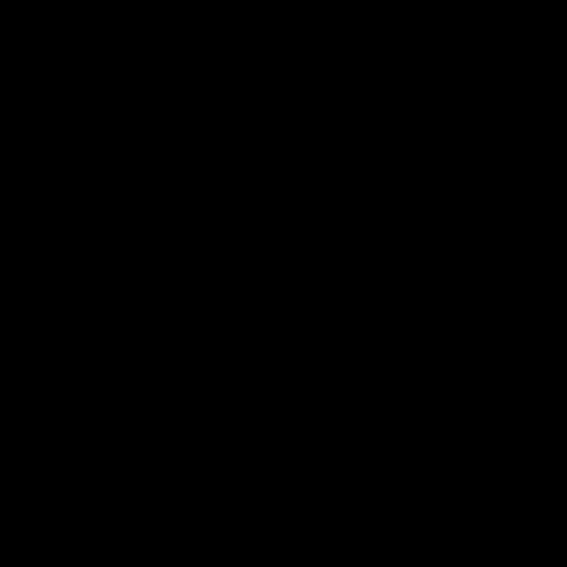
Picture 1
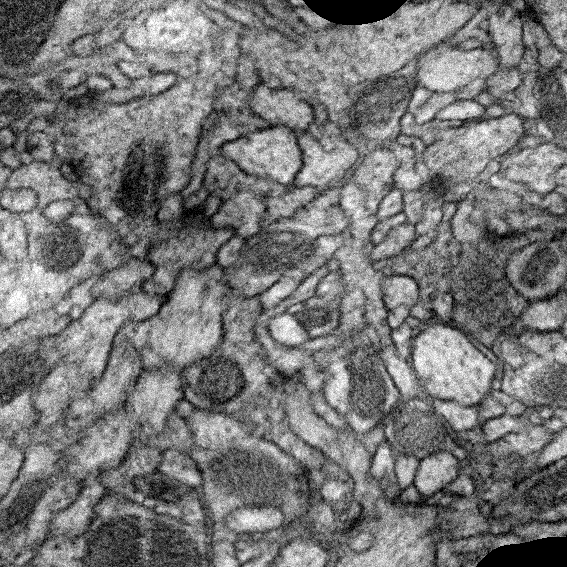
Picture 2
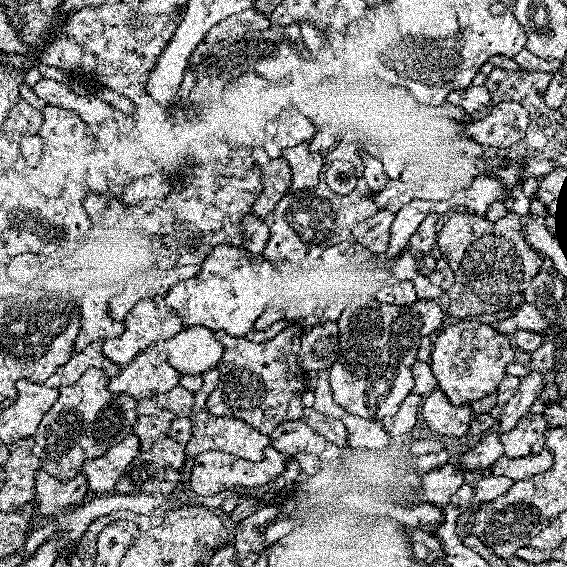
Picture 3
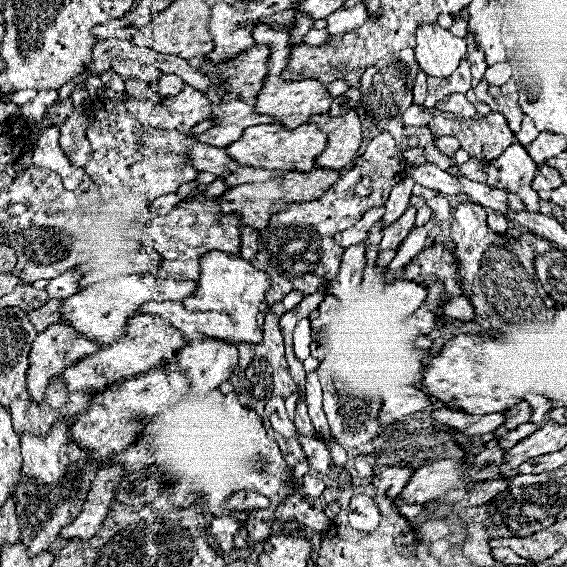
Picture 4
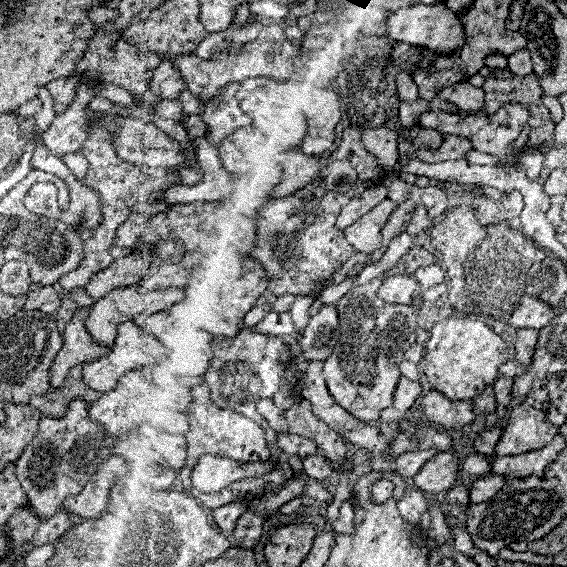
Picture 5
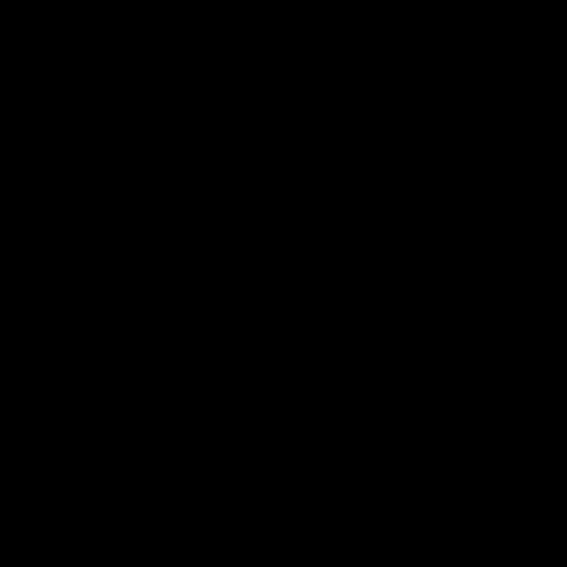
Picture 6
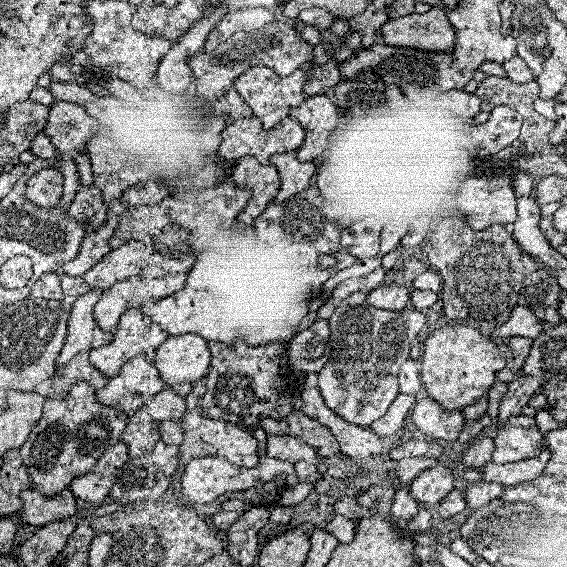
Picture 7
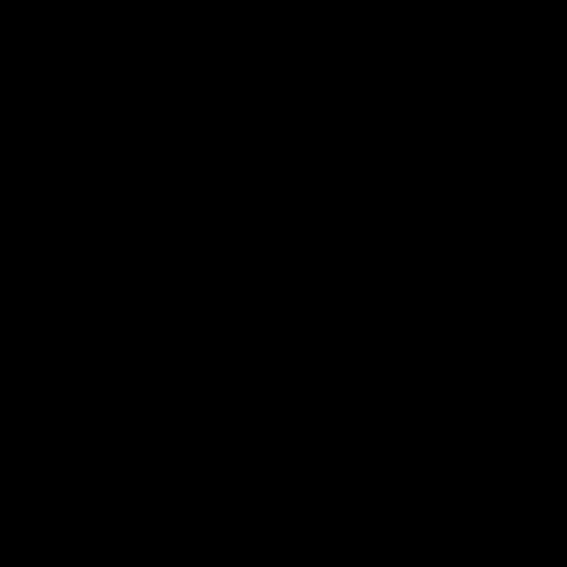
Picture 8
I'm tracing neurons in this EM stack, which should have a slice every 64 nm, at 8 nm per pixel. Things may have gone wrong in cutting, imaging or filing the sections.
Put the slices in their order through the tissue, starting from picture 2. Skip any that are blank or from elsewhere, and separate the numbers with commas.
2, 4, 5, 7, 3

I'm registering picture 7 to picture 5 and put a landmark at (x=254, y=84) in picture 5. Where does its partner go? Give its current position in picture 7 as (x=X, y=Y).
(x=258, y=75)

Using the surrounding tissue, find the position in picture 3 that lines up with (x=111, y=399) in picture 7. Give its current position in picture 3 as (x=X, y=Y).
(x=122, y=395)

